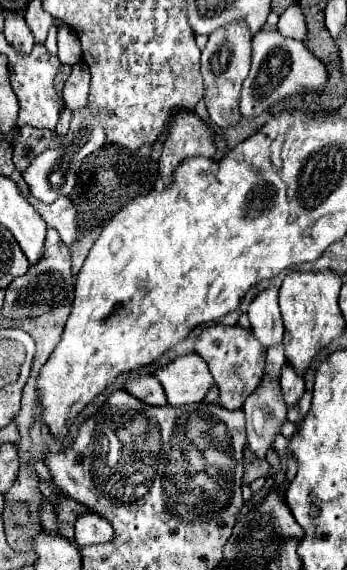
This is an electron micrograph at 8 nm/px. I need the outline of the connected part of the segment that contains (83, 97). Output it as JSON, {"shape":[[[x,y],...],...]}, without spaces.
{"shape":[[[78,62],[72,66],[72,74],[66,80],[64,86],[64,102],[66,108],[70,110],[80,110],[88,106],[88,86],[90,86],[90,76],[88,76],[88,68],[84,62]]]}

